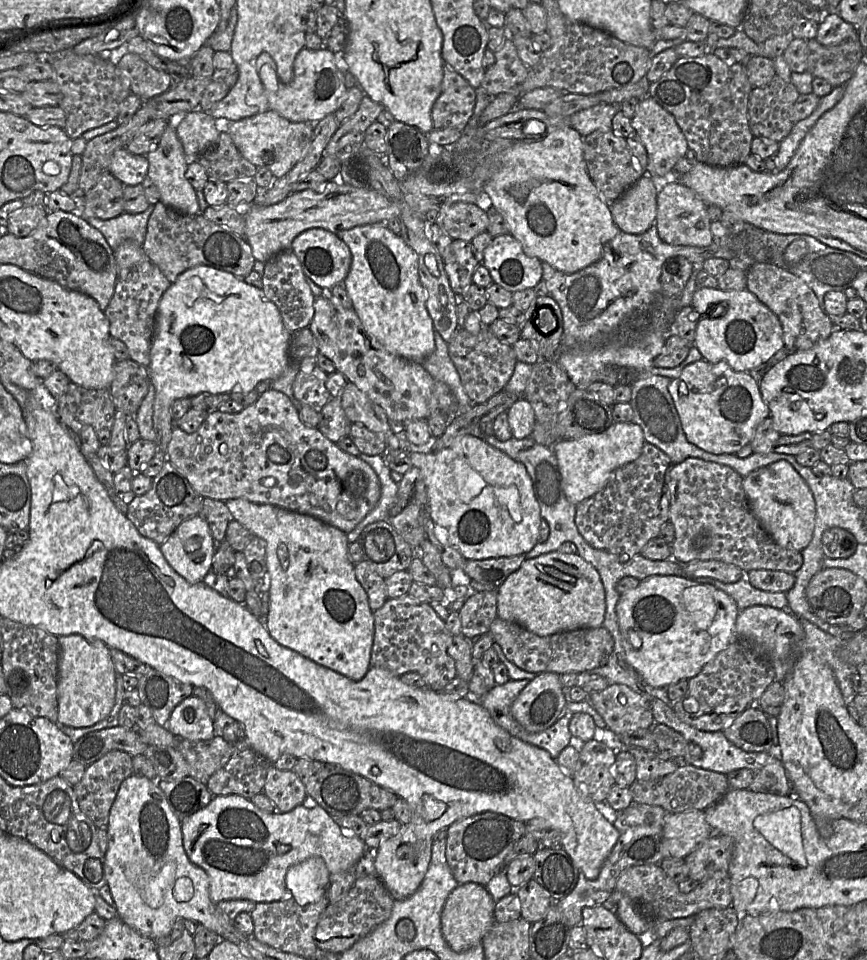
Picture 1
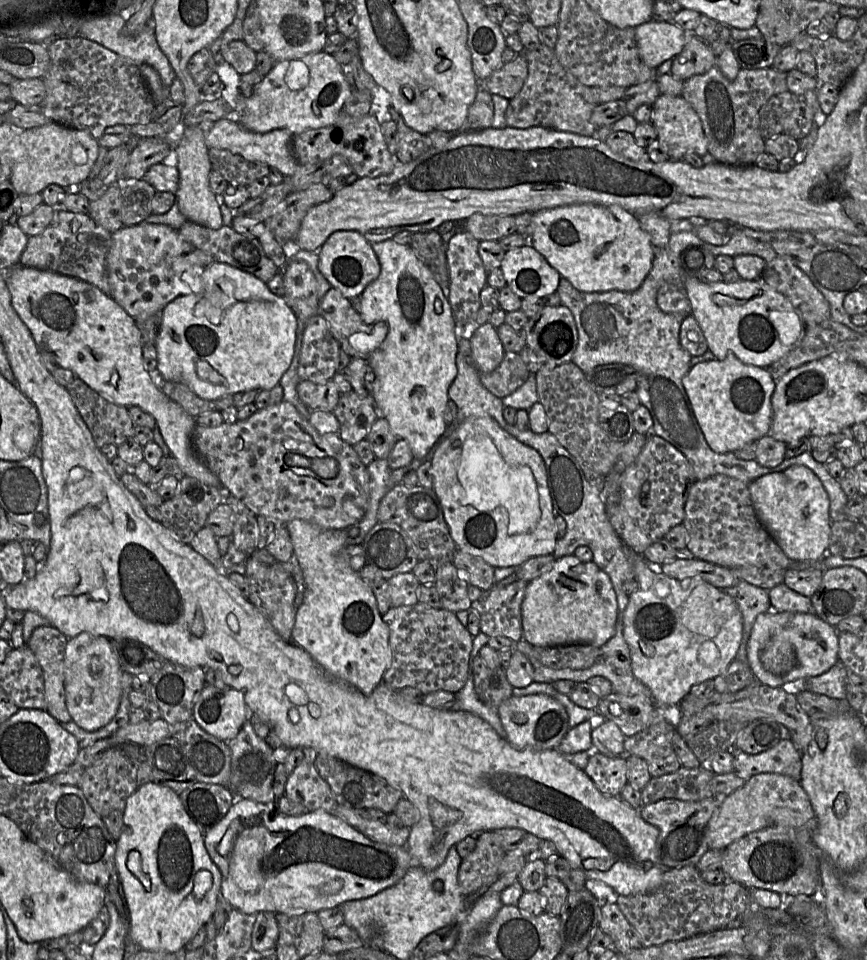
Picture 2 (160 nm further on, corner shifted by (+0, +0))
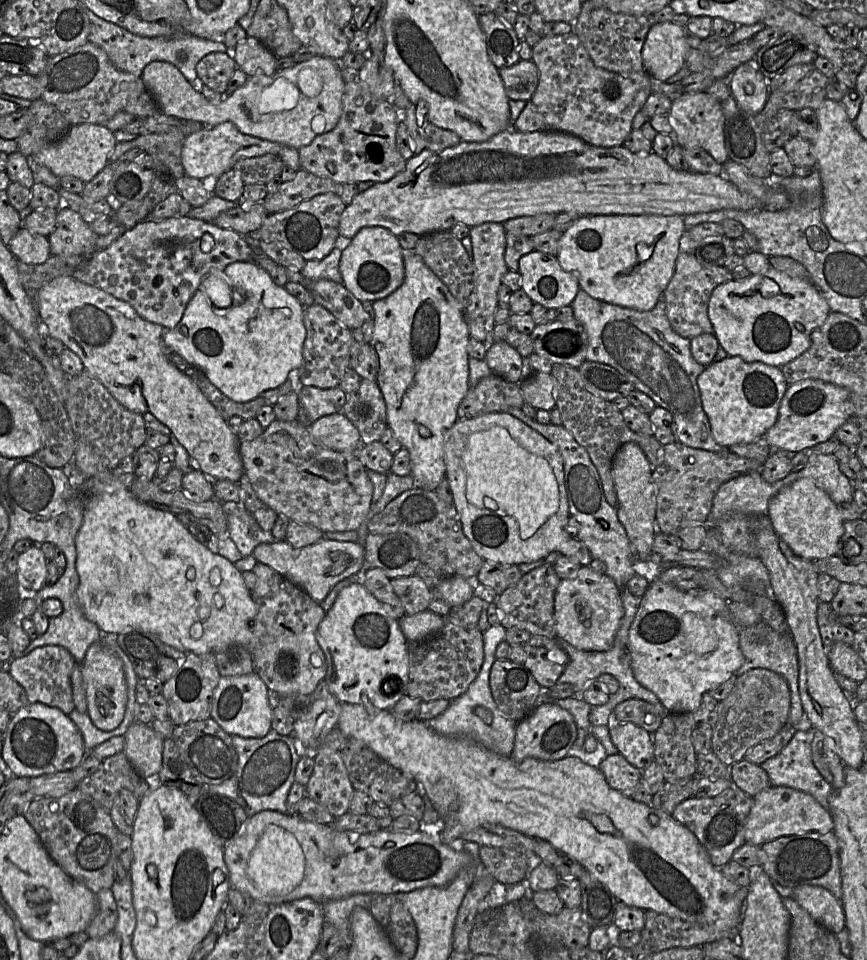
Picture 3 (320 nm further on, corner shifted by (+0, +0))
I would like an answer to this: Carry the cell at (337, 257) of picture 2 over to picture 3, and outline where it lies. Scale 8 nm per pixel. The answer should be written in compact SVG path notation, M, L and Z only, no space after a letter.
M369 226L361 228L353 238L346 241L339 262L342 284L361 302L373 302L389 296L397 290L405 278L404 253L398 237L386 228Z

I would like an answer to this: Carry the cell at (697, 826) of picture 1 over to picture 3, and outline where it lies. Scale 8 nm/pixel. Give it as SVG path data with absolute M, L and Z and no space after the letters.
M771 785L753 796L753 804L745 825L747 844L760 846L782 836L804 834L807 832L833 832L834 822L828 808L810 794L786 787Z

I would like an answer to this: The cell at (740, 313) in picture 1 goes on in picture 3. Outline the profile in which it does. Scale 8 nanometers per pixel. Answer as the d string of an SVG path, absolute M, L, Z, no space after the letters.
M770 265L765 272L719 284L708 304L713 335L727 355L774 367L782 367L804 353L811 346L811 332L825 322L830 312L811 280L790 277Z

